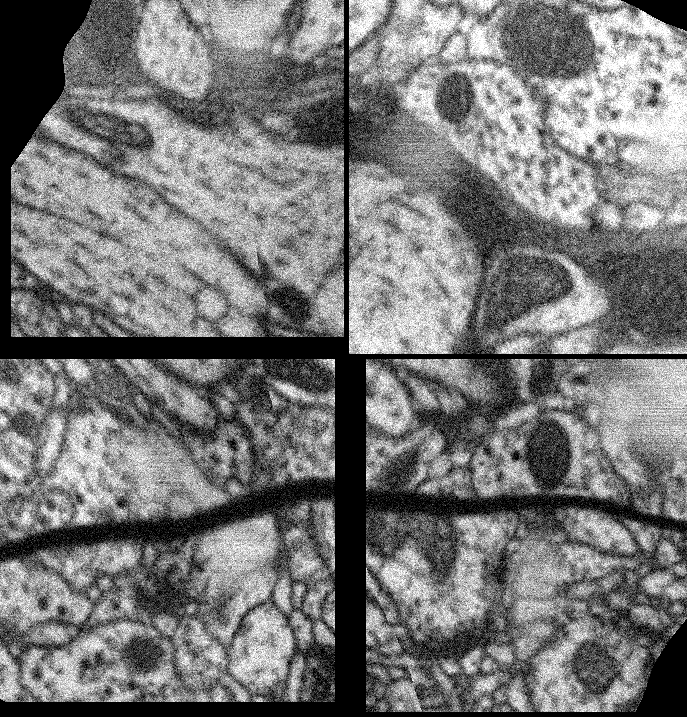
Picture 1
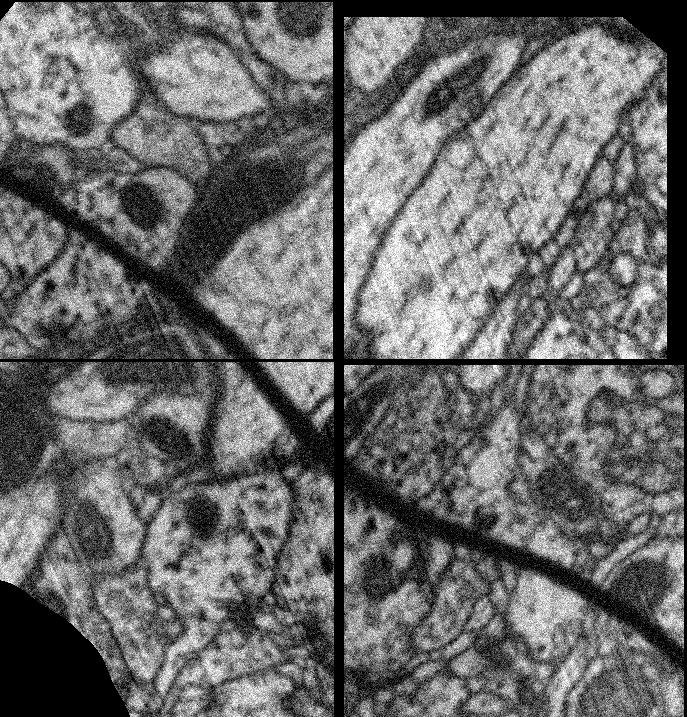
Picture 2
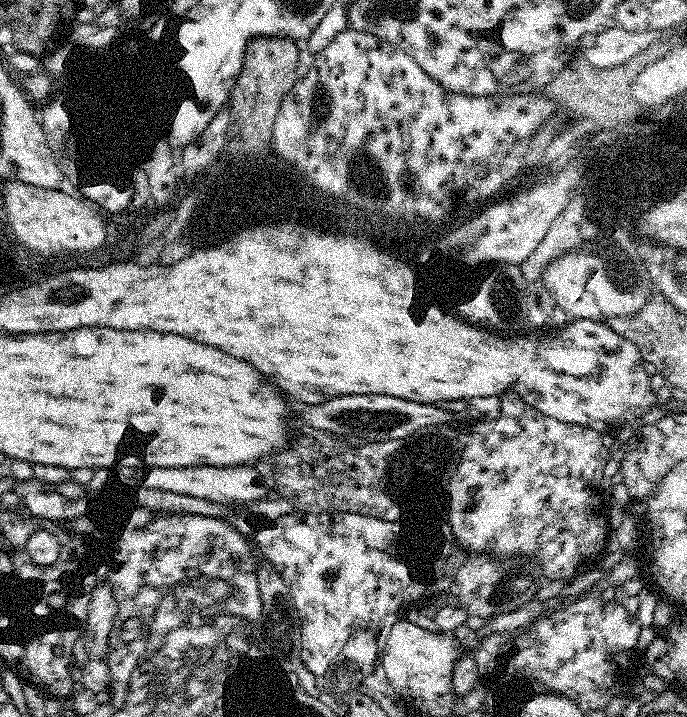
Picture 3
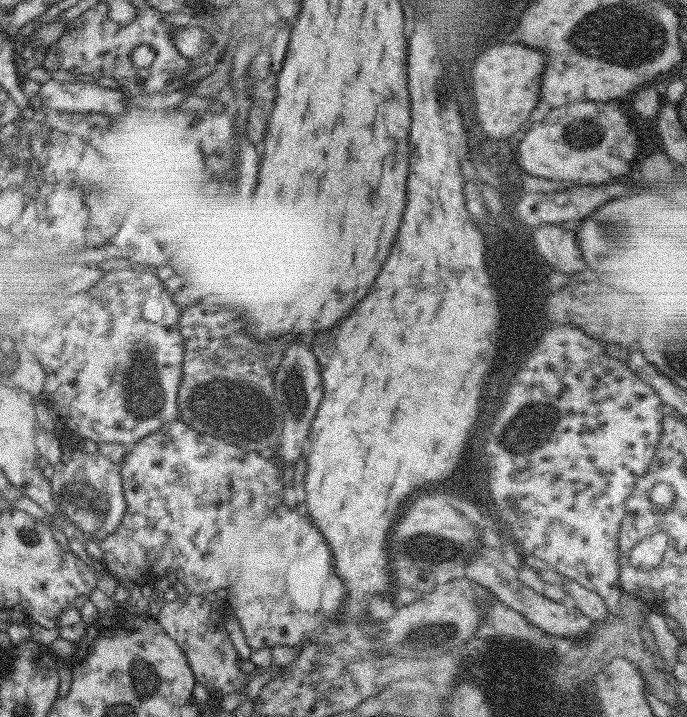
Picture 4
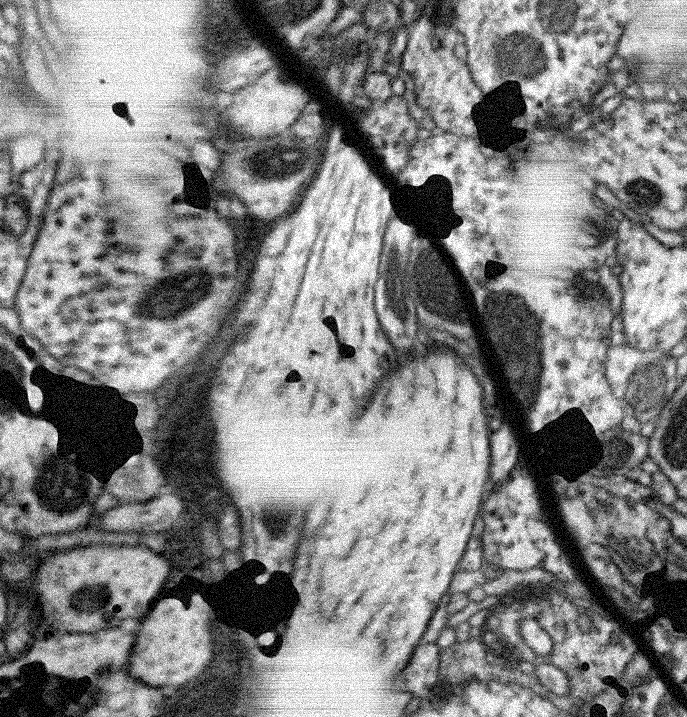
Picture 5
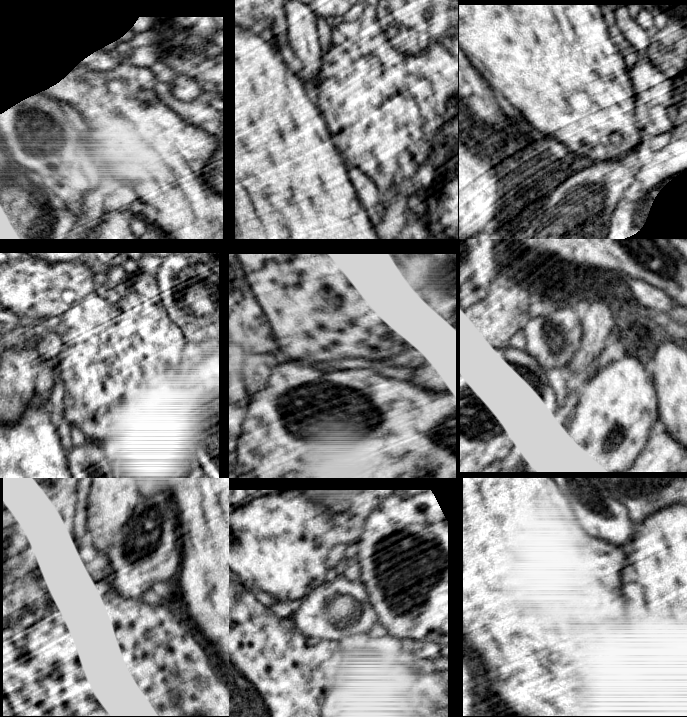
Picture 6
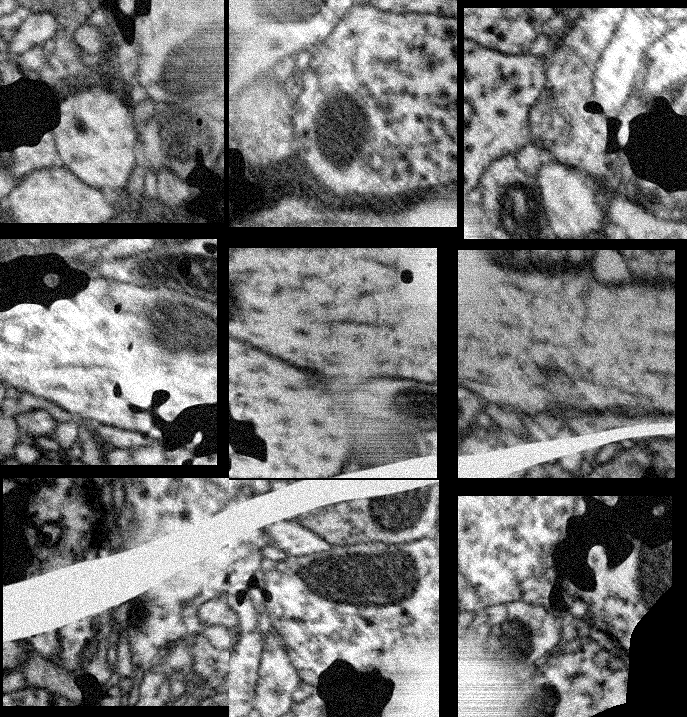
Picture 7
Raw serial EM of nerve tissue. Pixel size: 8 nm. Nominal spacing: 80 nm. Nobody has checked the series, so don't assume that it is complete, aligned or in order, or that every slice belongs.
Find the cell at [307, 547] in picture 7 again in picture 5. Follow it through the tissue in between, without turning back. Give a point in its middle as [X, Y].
[506, 444]

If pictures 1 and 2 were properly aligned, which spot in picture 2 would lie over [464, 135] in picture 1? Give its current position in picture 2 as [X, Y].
[145, 240]

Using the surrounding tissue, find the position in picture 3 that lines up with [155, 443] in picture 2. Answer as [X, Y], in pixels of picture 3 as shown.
[513, 305]

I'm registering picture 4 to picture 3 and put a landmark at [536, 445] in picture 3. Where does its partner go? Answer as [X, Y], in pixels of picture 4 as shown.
[223, 507]

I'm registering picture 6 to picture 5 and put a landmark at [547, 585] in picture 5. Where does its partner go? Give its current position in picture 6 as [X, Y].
[443, 151]

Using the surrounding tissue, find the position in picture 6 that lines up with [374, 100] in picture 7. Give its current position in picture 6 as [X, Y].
[406, 264]

